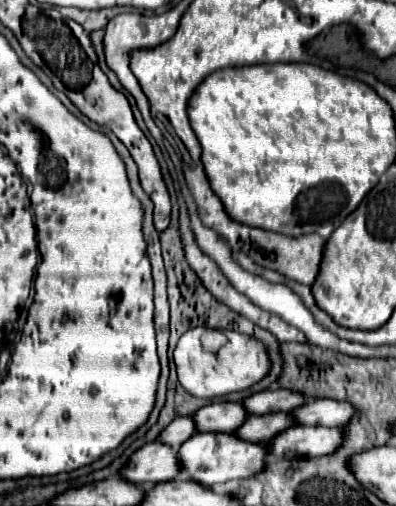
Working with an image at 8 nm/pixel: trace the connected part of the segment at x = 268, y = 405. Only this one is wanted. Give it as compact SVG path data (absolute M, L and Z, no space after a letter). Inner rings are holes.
M272 387L260 393L254 393L242 401L246 411L250 415L266 415L266 413L290 413L294 407L300 407L304 403L302 395L294 391L284 391L284 387Z

